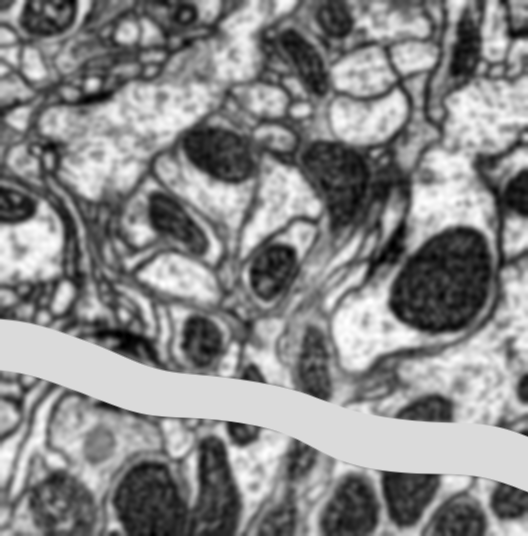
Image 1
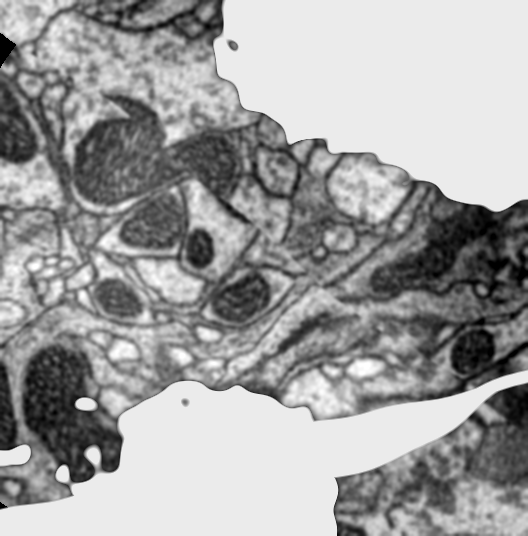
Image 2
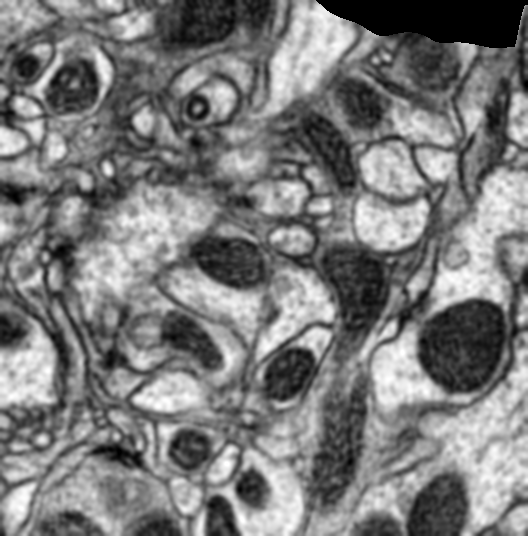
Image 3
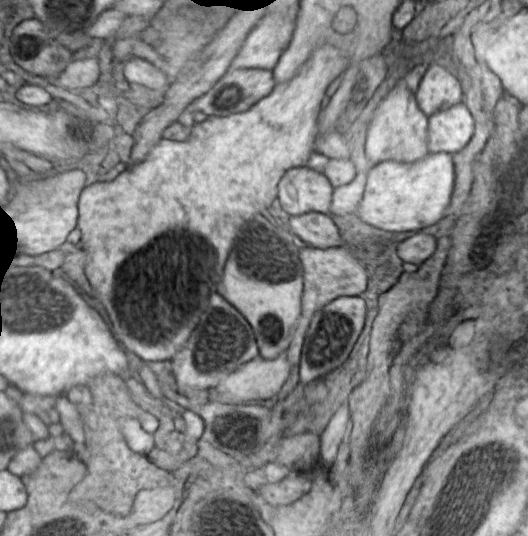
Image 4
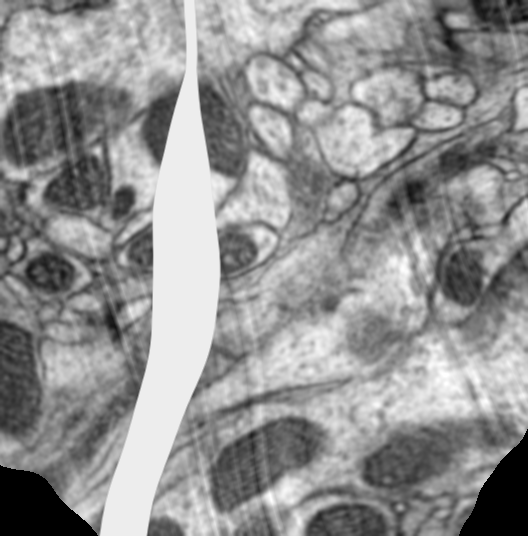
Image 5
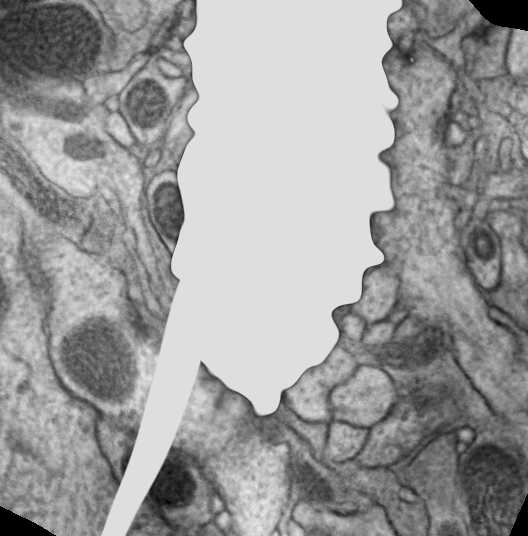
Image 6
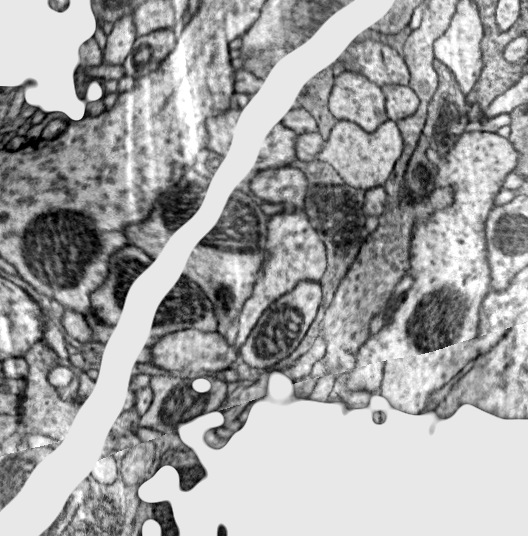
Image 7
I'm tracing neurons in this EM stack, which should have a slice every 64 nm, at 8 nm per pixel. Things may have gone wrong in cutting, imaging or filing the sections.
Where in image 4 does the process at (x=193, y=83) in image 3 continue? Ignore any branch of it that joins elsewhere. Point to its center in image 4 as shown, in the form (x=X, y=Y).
(x=263, y=47)

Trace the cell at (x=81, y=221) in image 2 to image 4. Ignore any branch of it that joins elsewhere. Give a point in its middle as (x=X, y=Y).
(x=164, y=372)

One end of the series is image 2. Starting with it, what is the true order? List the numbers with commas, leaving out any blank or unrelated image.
2, 4, 5, 7, 6, 1, 3

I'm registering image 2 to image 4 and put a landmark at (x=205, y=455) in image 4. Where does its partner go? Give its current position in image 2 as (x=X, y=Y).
(x=77, y=303)

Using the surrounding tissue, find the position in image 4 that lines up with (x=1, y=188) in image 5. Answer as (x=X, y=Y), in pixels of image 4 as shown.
(x=147, y=371)

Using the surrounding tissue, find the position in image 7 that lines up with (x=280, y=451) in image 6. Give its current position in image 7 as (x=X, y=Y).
(x=434, y=157)

